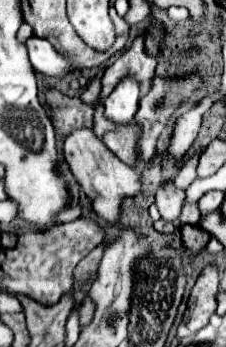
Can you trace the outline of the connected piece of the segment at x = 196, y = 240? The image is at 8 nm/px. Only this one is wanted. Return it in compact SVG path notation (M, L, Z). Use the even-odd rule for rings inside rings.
M180 225L180 235L182 235L182 245L188 255L198 255L210 241L210 233L200 229L198 225Z

